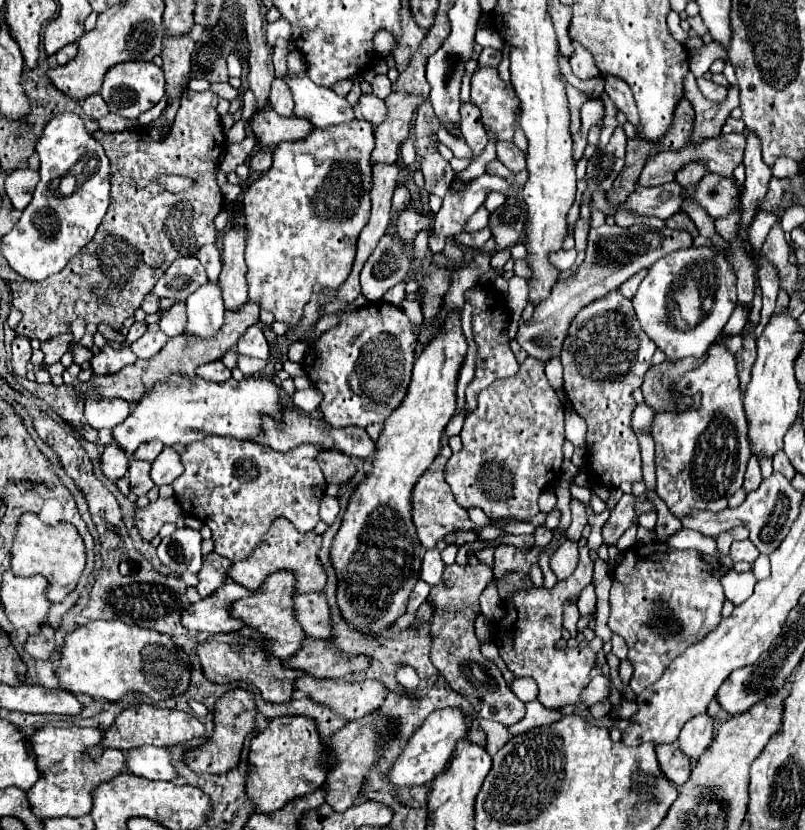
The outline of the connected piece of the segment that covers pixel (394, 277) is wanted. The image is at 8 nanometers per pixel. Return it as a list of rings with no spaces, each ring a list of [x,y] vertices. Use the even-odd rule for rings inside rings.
[[[385,235],[361,271],[361,295],[375,303],[387,289],[405,281],[411,267],[413,245],[403,245],[401,239]]]

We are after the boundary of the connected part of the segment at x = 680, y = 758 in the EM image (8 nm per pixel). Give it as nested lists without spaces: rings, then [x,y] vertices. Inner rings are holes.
[[[677,743],[659,745],[655,749],[655,753],[657,753],[659,767],[661,767],[663,775],[667,777],[667,781],[671,781],[675,787],[681,787],[691,773],[691,763],[681,753],[681,749],[677,749]]]

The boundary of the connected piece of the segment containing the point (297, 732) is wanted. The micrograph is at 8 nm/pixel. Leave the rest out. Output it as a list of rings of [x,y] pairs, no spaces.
[[[277,717],[251,739],[247,757],[247,795],[255,801],[255,811],[273,813],[287,801],[317,791],[327,777],[333,757],[325,753],[315,721],[309,717]]]

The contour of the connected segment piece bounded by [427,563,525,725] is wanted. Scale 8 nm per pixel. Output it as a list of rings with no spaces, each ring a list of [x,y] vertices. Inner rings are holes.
[[[485,563],[471,565],[447,565],[443,577],[431,587],[427,601],[435,606],[431,619],[431,661],[439,673],[447,679],[451,689],[463,693],[473,709],[483,719],[493,719],[503,725],[515,725],[525,717],[525,705],[511,693],[501,671],[481,655],[479,641],[475,637],[475,617],[479,613],[479,595],[493,581],[493,569]],[[457,607],[457,613],[455,613]]]

